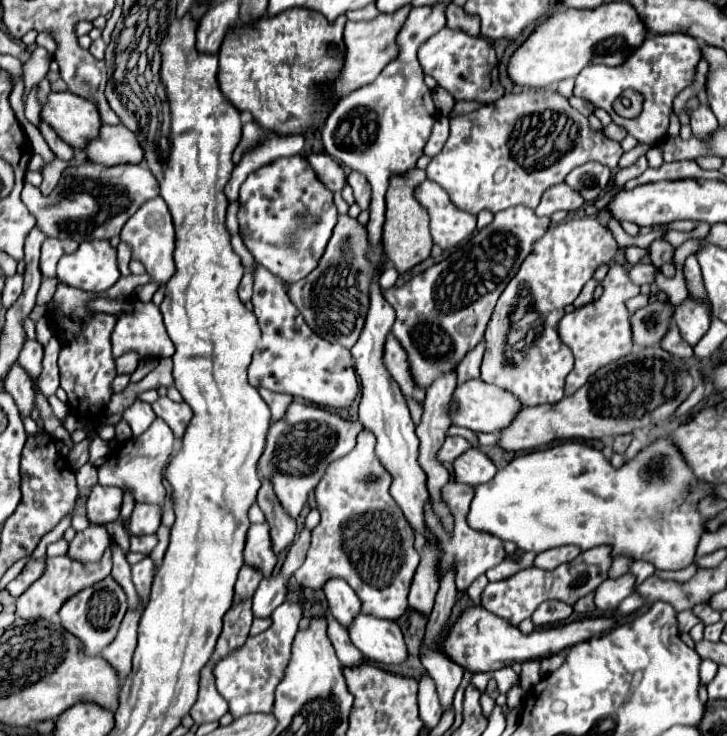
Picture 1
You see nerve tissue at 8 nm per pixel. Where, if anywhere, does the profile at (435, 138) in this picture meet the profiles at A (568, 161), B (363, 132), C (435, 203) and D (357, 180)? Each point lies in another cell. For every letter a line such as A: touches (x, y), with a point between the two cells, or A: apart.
A: touches (446, 139)
B: touches (429, 134)
C: apart
D: apart

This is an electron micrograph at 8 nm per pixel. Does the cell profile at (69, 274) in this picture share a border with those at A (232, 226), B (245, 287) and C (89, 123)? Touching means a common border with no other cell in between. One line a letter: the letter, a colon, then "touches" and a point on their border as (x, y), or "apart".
A: apart
B: apart
C: apart

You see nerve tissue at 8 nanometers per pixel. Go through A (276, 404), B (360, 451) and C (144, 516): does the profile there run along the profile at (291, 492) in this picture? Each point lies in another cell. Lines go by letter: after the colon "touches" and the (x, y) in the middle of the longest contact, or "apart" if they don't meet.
A: touches (284, 411)
B: touches (336, 459)
C: apart

